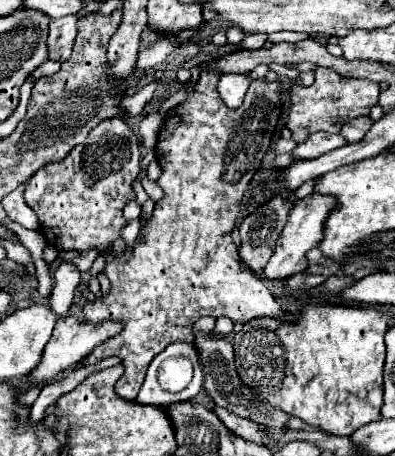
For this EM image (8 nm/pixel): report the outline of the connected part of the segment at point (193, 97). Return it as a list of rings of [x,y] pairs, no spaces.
[[[200,74],[196,84],[198,90],[190,94],[190,98],[178,108],[166,114],[164,126],[156,144],[156,158],[162,166],[162,176],[158,178],[158,186],[164,190],[164,196],[154,206],[150,218],[142,222],[142,232],[136,238],[132,252],[134,258],[128,262],[118,262],[116,258],[108,260],[102,274],[110,280],[110,290],[100,298],[88,302],[82,310],[84,320],[88,324],[102,324],[104,320],[114,320],[124,324],[122,332],[108,338],[100,346],[96,346],[76,368],[84,368],[90,364],[98,364],[108,356],[118,356],[124,366],[122,378],[116,382],[114,390],[124,400],[136,400],[138,390],[144,382],[144,374],[152,358],[162,352],[168,344],[188,342],[194,344],[192,326],[202,316],[226,316],[232,322],[250,322],[254,318],[274,318],[284,324],[292,324],[296,318],[280,308],[276,298],[270,294],[266,284],[248,270],[242,270],[238,262],[238,246],[232,242],[230,232],[236,224],[236,216],[240,210],[240,202],[248,192],[248,184],[254,172],[260,168],[260,160],[270,146],[278,114],[280,114],[280,82],[264,82],[254,80],[246,92],[244,104],[240,108],[228,108],[220,102],[216,92],[220,74]]]

